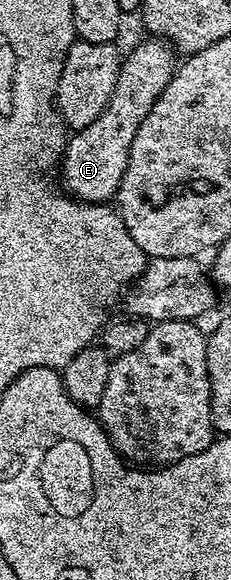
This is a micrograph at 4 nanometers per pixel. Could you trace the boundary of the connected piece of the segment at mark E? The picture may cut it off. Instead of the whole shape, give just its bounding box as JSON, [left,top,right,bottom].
[58,38,174,204]

